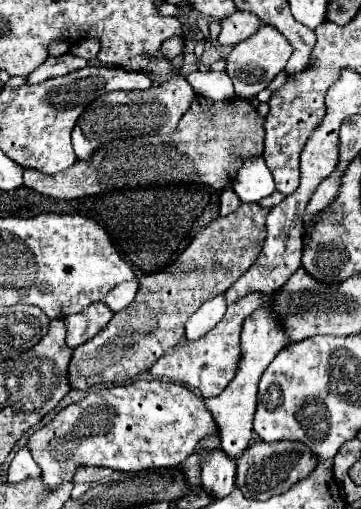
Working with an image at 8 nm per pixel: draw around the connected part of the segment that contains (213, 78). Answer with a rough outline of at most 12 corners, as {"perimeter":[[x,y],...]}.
{"perimeter":[[194,71],[186,79],[206,99],[234,97],[226,71]]}

